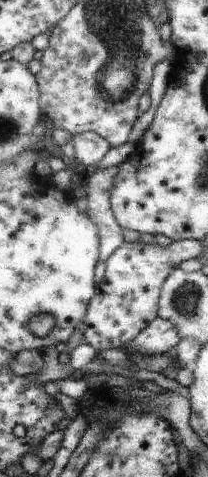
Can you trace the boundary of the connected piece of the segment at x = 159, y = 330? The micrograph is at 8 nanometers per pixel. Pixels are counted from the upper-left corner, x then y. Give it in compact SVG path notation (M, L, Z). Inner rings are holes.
M165 318L154 319L127 348L131 352L145 355L163 355L179 345L180 335L171 323Z

